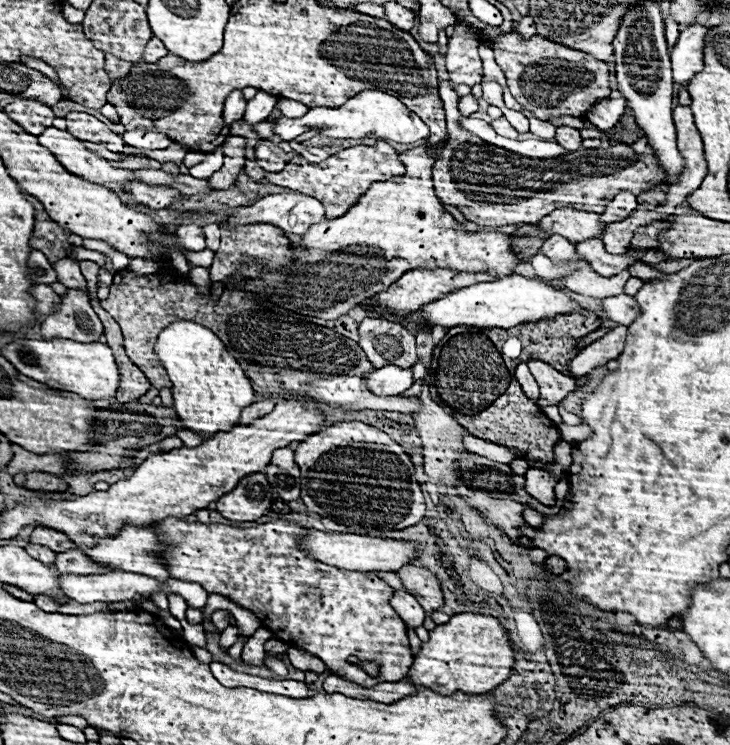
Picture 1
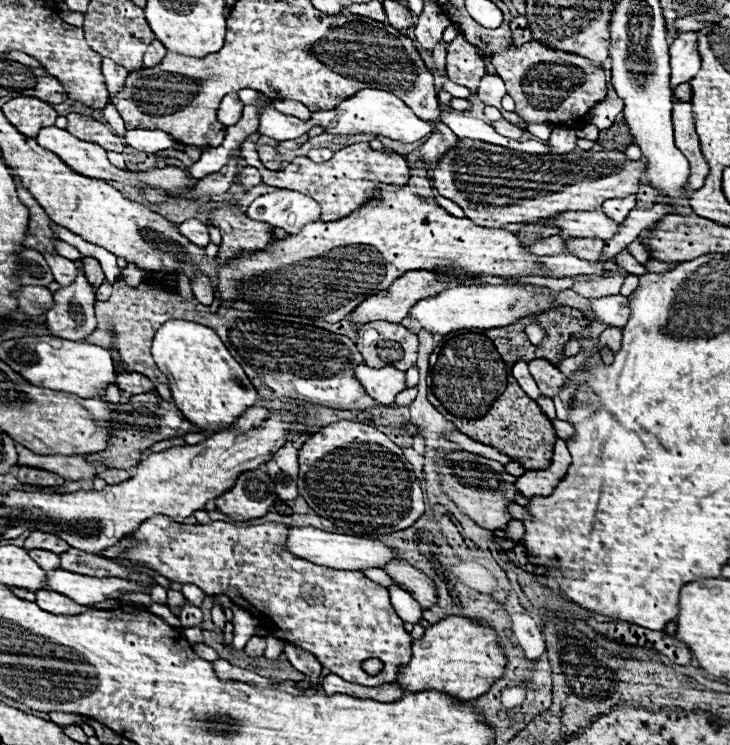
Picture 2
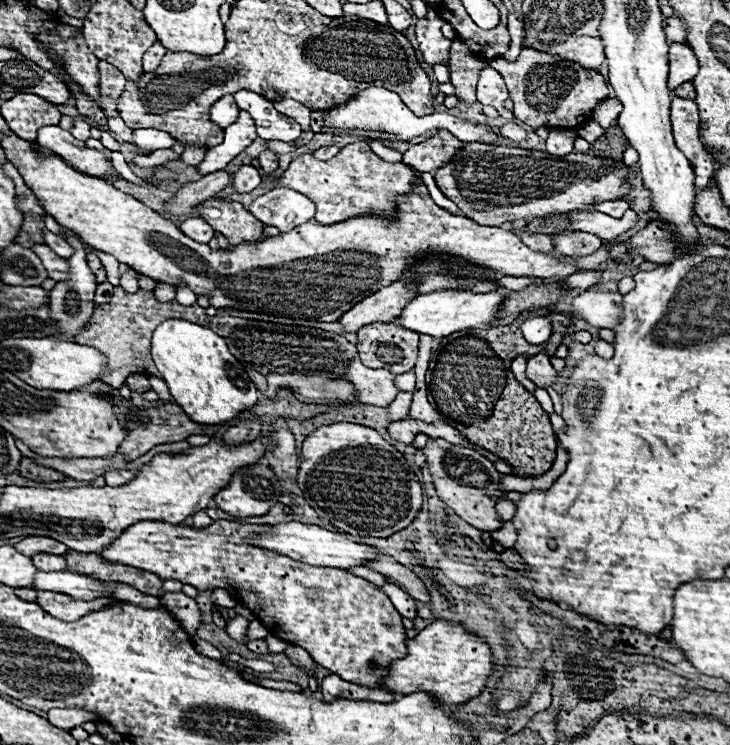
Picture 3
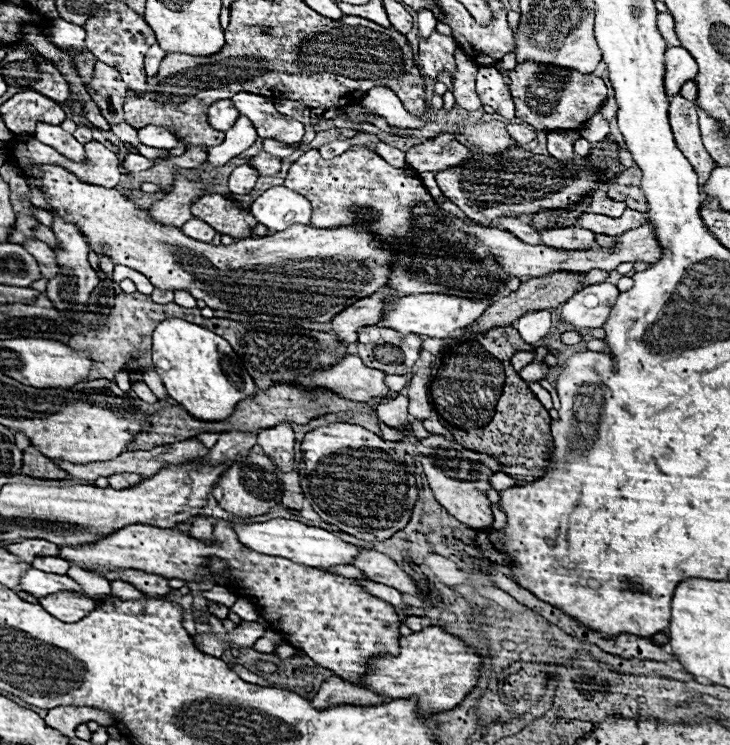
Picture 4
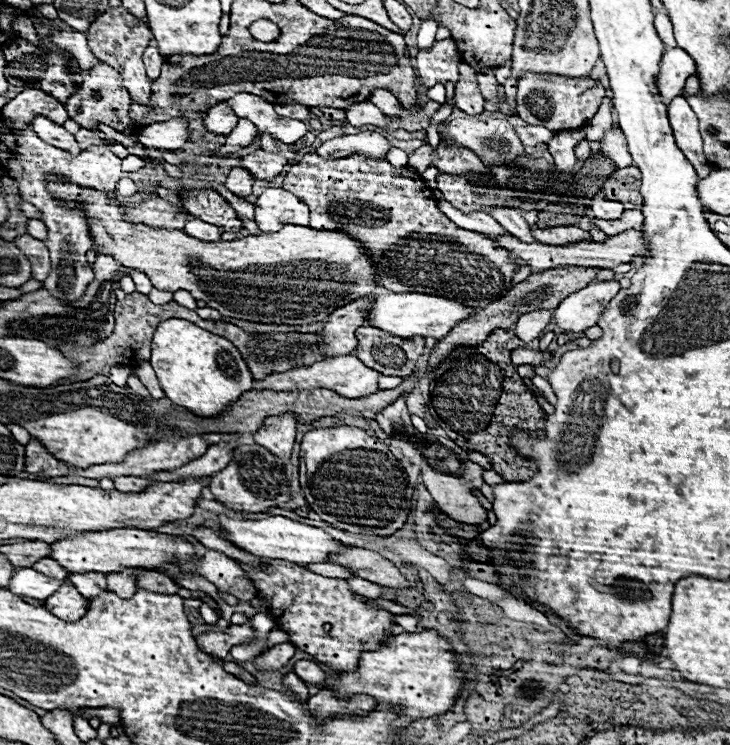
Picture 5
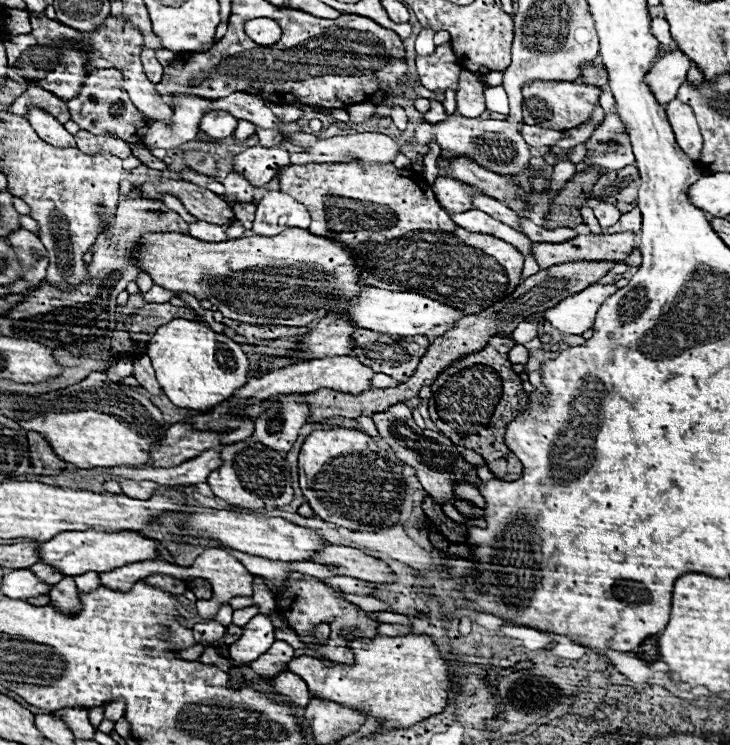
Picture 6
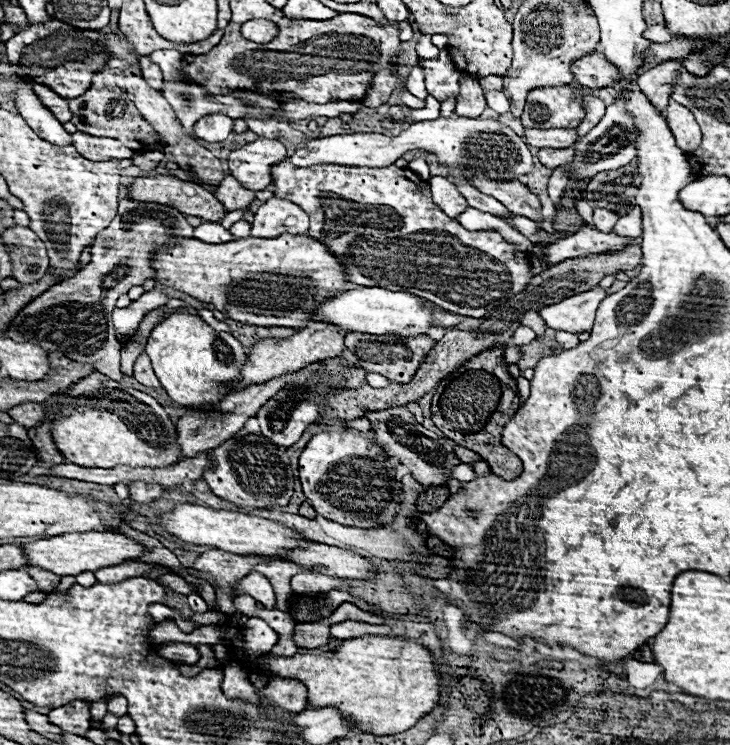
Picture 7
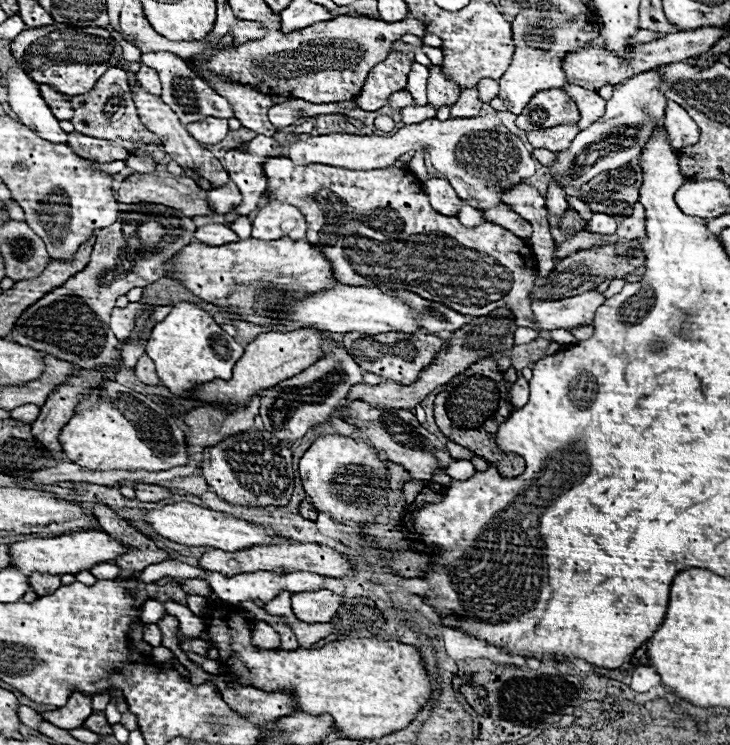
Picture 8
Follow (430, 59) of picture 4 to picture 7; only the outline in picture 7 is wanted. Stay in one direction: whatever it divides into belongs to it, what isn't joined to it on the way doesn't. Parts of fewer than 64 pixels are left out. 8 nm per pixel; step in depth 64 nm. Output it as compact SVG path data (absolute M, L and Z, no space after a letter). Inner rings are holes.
M442 48L438 58L420 60L418 64L424 70L424 82L430 96L434 96L440 102L448 96L456 98L460 72L456 70L456 66L452 66L452 60L448 58L448 48Z

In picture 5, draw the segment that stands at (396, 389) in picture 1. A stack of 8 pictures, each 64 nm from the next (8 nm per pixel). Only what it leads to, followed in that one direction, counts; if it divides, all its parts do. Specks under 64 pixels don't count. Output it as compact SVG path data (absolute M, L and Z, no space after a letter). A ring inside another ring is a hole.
M344 354L344 356L316 362L310 368L294 368L290 372L272 374L264 380L254 380L254 390L294 390L294 388L312 390L316 386L328 386L328 390L336 390L338 394L344 394L346 398L360 398L360 394L372 394L372 390L380 390L378 378L380 378L380 372L364 366L352 354Z

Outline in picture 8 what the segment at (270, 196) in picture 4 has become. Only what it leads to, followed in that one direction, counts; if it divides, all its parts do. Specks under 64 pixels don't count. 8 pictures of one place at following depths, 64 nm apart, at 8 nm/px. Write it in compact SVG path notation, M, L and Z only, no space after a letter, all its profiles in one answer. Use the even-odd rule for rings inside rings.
M268 202L258 210L252 222L252 238L272 240L290 236L292 240L306 238L306 218L296 210L296 206L284 202Z

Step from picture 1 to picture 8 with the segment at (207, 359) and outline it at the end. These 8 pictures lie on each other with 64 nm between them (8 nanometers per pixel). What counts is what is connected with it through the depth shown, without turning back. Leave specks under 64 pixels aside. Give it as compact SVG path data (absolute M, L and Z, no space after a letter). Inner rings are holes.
M178 302L172 308L172 312L152 328L148 344L146 344L146 354L154 360L156 372L158 372L158 378L162 380L162 384L176 398L186 400L186 398L192 398L192 390L196 386L202 386L204 382L210 382L210 380L216 380L216 378L224 378L224 380L232 378L232 368L240 360L240 354L244 354L244 346L238 344L230 334L226 334L212 320L212 316L206 310L200 310L196 304L190 304L190 302Z

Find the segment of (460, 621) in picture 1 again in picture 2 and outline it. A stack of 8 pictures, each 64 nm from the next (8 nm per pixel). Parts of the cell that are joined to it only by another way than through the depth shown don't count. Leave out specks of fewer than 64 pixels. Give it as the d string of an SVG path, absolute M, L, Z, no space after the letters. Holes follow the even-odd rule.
M448 616L426 628L424 638L412 642L412 660L400 668L398 684L412 690L440 690L460 700L472 700L488 692L492 682L504 676L506 654L492 626L466 616Z

